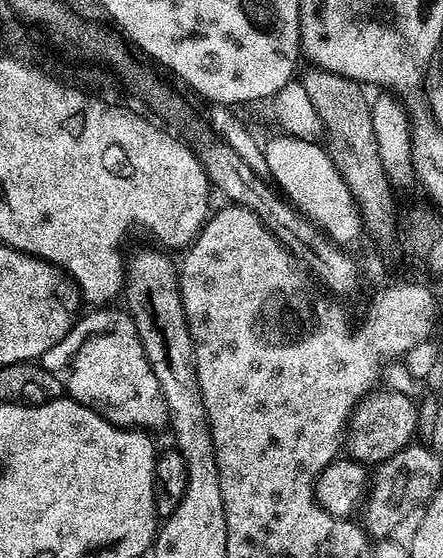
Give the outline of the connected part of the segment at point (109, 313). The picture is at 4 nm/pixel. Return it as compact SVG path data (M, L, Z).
M103 306L91 310L88 316L80 315L67 339L50 348L41 363L61 382L70 399L104 416L110 424L128 430L168 427L167 407L157 374L153 374L145 358L141 338L126 311Z

